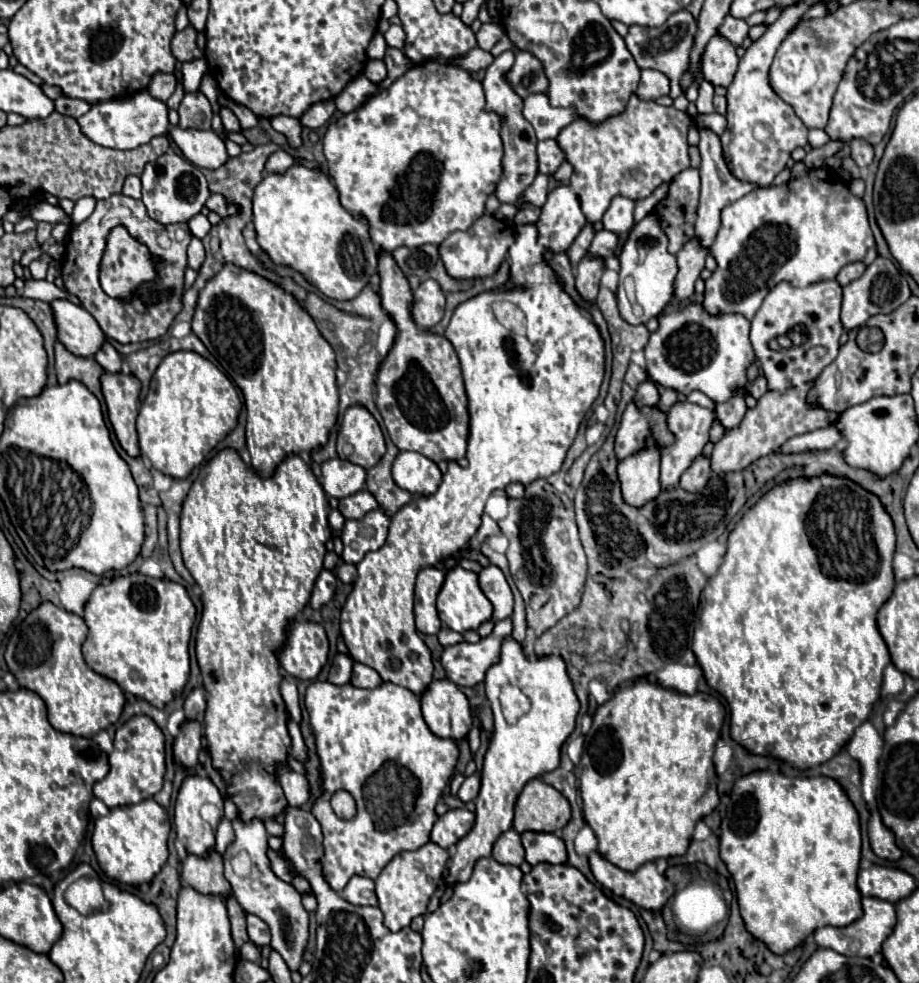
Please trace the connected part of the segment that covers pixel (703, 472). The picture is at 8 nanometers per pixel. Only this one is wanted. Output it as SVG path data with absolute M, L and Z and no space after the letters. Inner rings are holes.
M698 455L694 459L694 463L682 473L682 479L680 479L680 487L686 489L686 491L700 491L708 479L710 479L710 457L706 455Z

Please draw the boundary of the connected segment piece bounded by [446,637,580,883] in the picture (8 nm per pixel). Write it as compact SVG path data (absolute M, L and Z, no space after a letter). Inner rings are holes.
M512 637L502 641L500 659L486 671L484 683L486 683L486 697L494 711L496 725L494 725L488 753L484 757L482 789L476 797L476 821L470 833L464 835L456 845L458 851L448 865L448 877L446 877L448 883L468 881L476 859L490 857L492 845L498 839L498 835L512 827L514 805L522 787L530 779L540 777L558 767L560 749L564 741L570 737L570 733L574 731L576 715L580 709L564 659L560 655L544 655L544 657L528 659L522 645ZM506 683L516 683L532 701L530 711L524 717L520 717L514 725L506 723L498 701L500 687Z

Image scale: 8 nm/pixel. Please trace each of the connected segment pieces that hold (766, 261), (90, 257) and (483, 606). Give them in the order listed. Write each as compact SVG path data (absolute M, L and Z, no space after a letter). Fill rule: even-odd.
M810 169L792 183L758 189L724 207L718 235L710 247L718 267L706 281L702 305L710 313L740 313L752 319L766 293L780 281L808 287L816 281L836 279L846 263L864 259L872 245L874 235L864 201L854 197L834 171Z
M112 195L108 199L98 201L94 213L86 221L82 221L80 225L70 229L70 235L64 243L66 251L60 261L60 277L64 281L66 291L80 299L80 305L100 323L100 327L108 339L114 339L122 345L152 341L152 339L166 335L174 317L182 309L184 271L188 267L186 247L188 247L190 239L192 239L192 233L186 223L162 227L160 223L154 223L154 219L150 219L146 215L146 207L142 207L142 201L130 199L126 195ZM114 227L124 227L136 241L140 241L142 245L148 247L152 259L156 261L156 275L158 277L154 281L142 283L130 295L130 299L110 297L100 287L102 257L106 251L108 235ZM178 229L184 231L184 235L186 235L184 239L178 237Z
M462 567L448 571L438 593L438 615L444 625L458 633L476 631L492 619L492 603L478 587L478 575Z

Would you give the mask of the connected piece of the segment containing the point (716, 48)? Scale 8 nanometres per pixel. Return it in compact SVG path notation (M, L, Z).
M720 33L710 39L702 57L702 73L712 85L728 87L738 67L736 47Z

